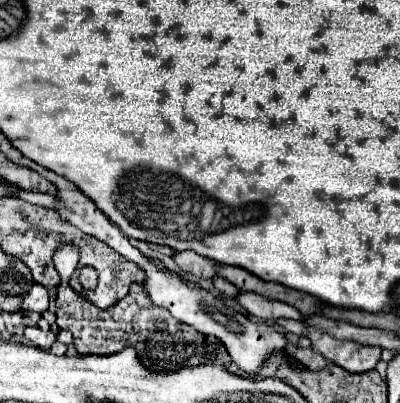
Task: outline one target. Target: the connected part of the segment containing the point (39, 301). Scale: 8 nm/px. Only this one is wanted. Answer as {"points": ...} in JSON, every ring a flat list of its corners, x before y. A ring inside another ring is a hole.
{"points":[[33,284,33,288,27,292,27,296,21,304,21,312,39,312,39,314,43,314,47,310,47,304,49,304,47,288,43,288,41,284]]}

